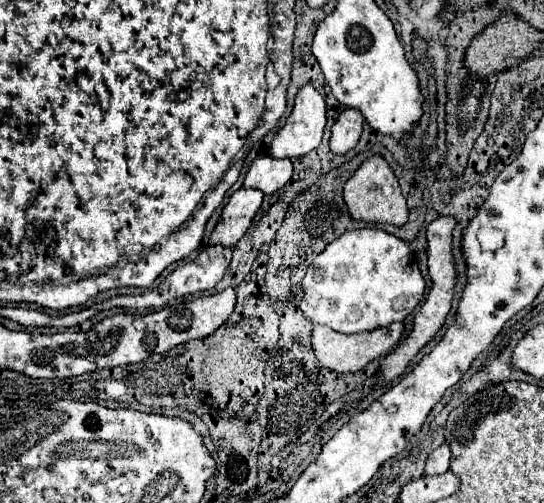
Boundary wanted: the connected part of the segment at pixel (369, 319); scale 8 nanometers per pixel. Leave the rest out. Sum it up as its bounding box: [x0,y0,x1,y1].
[299,227,425,333]

